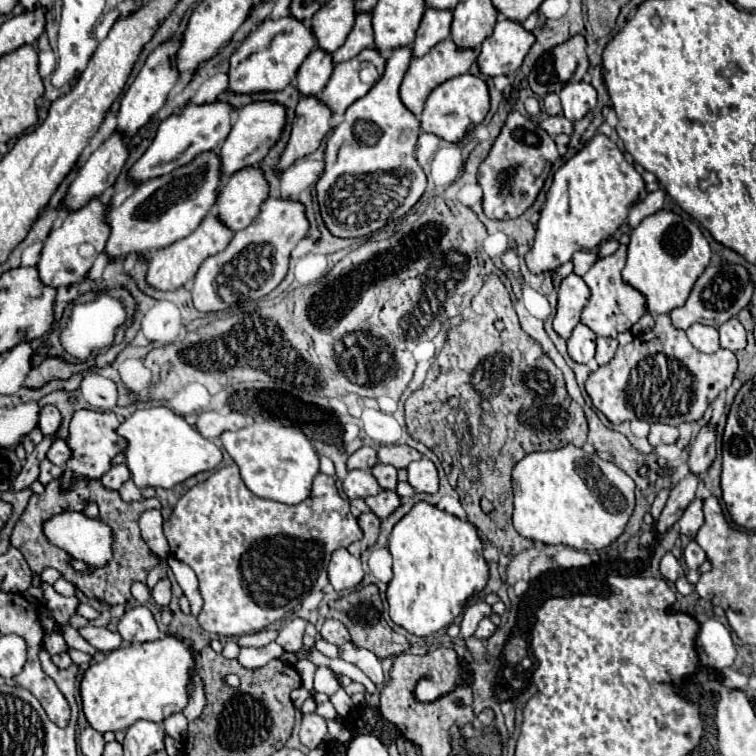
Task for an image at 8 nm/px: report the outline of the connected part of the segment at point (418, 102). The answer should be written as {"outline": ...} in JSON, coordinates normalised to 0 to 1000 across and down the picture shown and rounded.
{"outline":[[[590,52],[590,54],[579,57],[577,62],[571,62],[561,75],[545,78],[545,81],[542,81],[542,89],[540,89],[537,99],[534,99],[534,107],[532,107],[532,112],[529,112],[529,131],[532,131],[532,136],[537,139],[537,144],[545,147],[550,155],[556,155],[556,149],[558,149],[558,144],[561,144],[561,134],[563,134],[563,128],[569,126],[569,120],[571,120],[574,115],[579,115],[582,110],[603,102],[603,99],[619,97],[622,86],[630,81],[630,75],[632,75],[630,67],[624,67],[624,65],[611,67],[611,65],[606,65],[595,52]]]}

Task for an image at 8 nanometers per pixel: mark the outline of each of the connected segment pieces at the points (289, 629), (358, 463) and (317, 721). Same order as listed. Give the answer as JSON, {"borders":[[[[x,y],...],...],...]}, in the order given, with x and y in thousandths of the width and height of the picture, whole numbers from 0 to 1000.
{"borders":[[[[386,819],[376,832],[370,832],[365,851],[373,853],[378,861],[392,864],[399,856],[402,829],[405,829],[405,821],[402,819]]],[[[489,589],[476,591],[471,599],[463,602],[460,607],[460,620],[479,620],[479,623],[489,623],[495,615],[500,612],[500,602],[497,594]]],[[[415,943],[402,946],[399,951],[399,962],[397,962],[397,980],[407,988],[407,991],[418,991],[429,972],[431,972],[431,954]]]]}

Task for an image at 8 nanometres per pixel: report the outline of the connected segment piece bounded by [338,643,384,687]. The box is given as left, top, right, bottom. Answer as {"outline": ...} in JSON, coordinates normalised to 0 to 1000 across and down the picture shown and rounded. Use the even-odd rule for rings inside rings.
{"outline":[[[455,851],[447,856],[447,869],[476,882],[497,903],[497,909],[505,909],[505,903],[508,903],[505,877],[500,874],[500,869],[492,861],[481,858],[481,856],[471,856],[468,851]]]}

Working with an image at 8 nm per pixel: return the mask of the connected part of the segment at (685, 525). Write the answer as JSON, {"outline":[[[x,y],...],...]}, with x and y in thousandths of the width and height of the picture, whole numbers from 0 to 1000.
{"outline":[[[918,660],[913,665],[913,671],[905,676],[905,681],[897,689],[897,702],[902,708],[918,710],[923,705],[923,700],[931,692],[931,681],[929,681],[929,660]]]}

